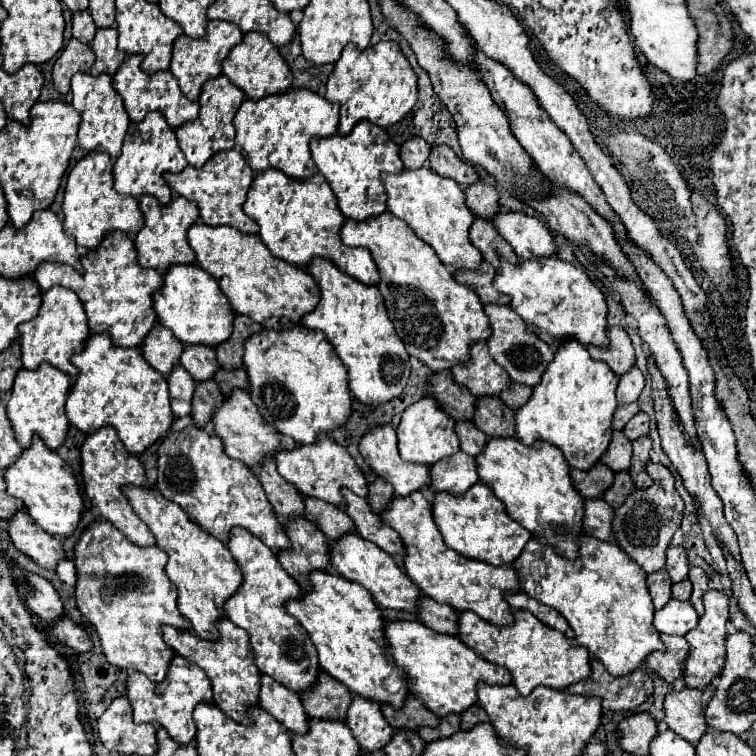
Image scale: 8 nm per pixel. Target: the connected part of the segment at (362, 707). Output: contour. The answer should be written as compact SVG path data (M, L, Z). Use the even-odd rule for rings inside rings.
M352 695L352 703L346 711L346 725L364 751L382 749L394 731L380 713L378 701L360 699L360 695Z

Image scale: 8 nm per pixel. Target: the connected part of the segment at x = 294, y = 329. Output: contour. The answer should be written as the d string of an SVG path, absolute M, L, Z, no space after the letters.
M280 319L278 329L262 329L244 343L244 367L250 381L250 397L260 415L296 443L314 443L320 433L328 433L346 423L352 411L346 367L336 357L322 331L308 331Z

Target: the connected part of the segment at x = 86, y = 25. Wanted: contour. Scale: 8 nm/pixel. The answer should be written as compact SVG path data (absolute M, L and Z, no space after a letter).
M76 11L72 13L72 37L76 37L82 43L90 43L94 39L96 25L88 11Z

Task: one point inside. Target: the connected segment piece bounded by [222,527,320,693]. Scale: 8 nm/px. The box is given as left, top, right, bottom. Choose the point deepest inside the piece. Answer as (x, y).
(281, 648)

